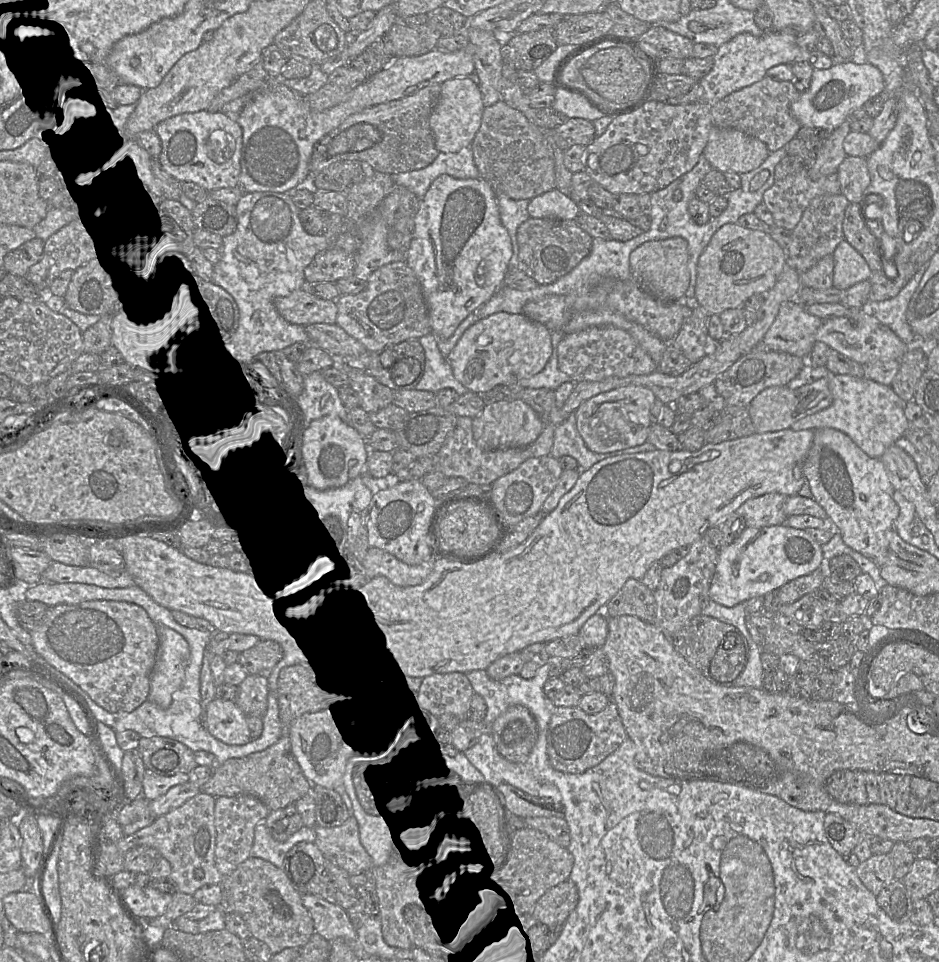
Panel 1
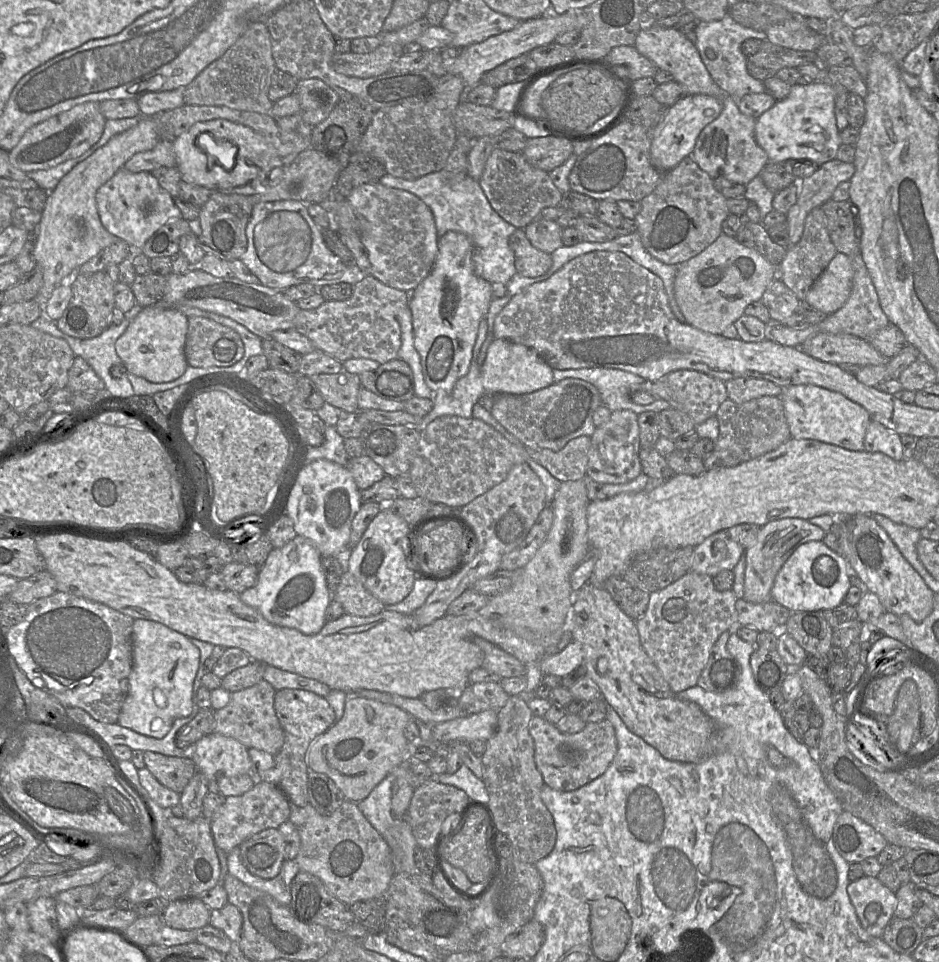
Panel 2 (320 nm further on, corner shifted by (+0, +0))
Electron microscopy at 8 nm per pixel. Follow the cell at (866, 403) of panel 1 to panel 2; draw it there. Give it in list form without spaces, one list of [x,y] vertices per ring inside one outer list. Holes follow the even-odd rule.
[[[816,385],[782,387],[779,395],[791,437],[812,439],[851,451],[864,450],[864,438],[871,417],[867,410],[844,395]]]

